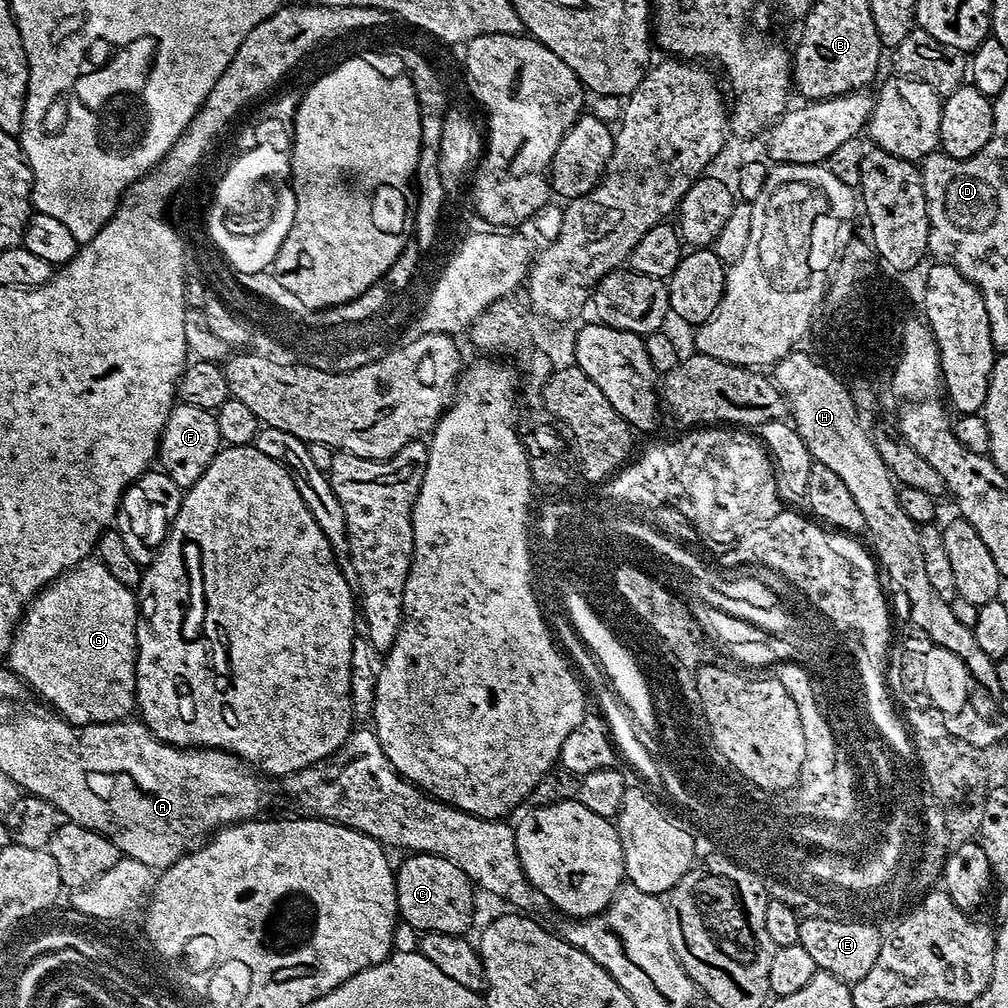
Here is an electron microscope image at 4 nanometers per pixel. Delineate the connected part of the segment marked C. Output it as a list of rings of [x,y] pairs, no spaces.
[[[428,852],[405,855],[405,860],[398,864],[396,874],[396,910],[401,921],[416,928],[417,933],[441,932],[442,934],[465,935],[472,924],[472,892],[474,885],[467,874],[454,862],[441,856],[431,856]]]

